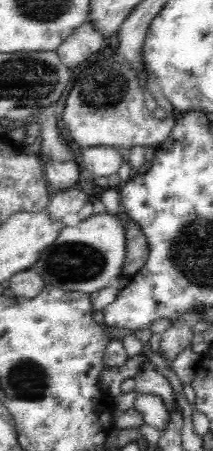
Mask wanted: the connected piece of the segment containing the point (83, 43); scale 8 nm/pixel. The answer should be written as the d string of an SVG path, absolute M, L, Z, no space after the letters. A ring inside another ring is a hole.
M86 20L71 32L71 35L57 48L56 53L62 64L73 70L91 54L98 52L102 42L104 42L102 34Z

